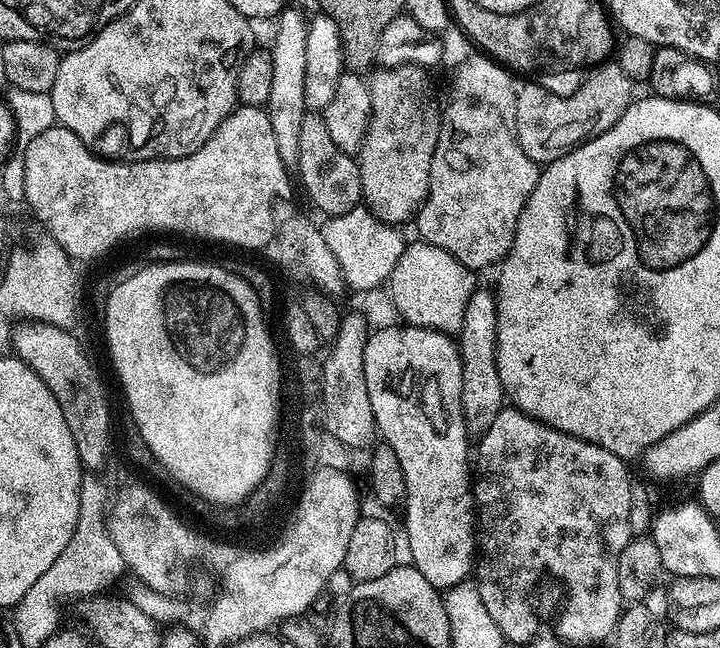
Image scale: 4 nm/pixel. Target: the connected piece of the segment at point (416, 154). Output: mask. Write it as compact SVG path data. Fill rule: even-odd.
M405 64L399 68L373 71L372 80L370 76L367 81L372 117L358 153L362 200L373 215L390 225L400 226L403 220L411 221L428 196L430 162L438 142L441 117L438 108L432 105L432 92L428 89L428 76L424 72L427 71L419 64Z

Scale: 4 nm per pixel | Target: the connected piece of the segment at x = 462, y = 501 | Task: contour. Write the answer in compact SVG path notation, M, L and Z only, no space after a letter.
M404 324L400 328L380 328L369 335L365 342L364 364L366 391L369 394L370 406L373 407L373 418L376 420L376 432L382 437L383 443L398 454L398 463L402 466L402 474L406 474L406 496L402 505L404 512L404 528L408 531L408 552L412 555L411 567L418 569L422 578L430 582L437 590L449 590L465 583L473 575L474 565L478 559L478 513L474 507L474 476L470 471L470 431L464 419L462 408L462 358L457 341L449 333L436 332L432 328L419 328L413 324Z

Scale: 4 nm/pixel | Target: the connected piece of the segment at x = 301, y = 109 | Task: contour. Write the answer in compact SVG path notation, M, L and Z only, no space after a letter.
M285 6L275 17L276 33L272 36L270 51L274 66L274 79L270 85L270 98L266 111L274 138L278 142L278 154L284 167L295 170L298 166L298 137L302 130L302 118L306 111L306 34L309 17L300 8Z

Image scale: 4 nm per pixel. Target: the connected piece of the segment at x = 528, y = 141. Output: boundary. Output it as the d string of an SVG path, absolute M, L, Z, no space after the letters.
M615 62L593 67L569 96L559 96L540 84L521 83L516 89L516 137L531 160L547 166L559 156L602 134L622 118L634 99L634 82Z

